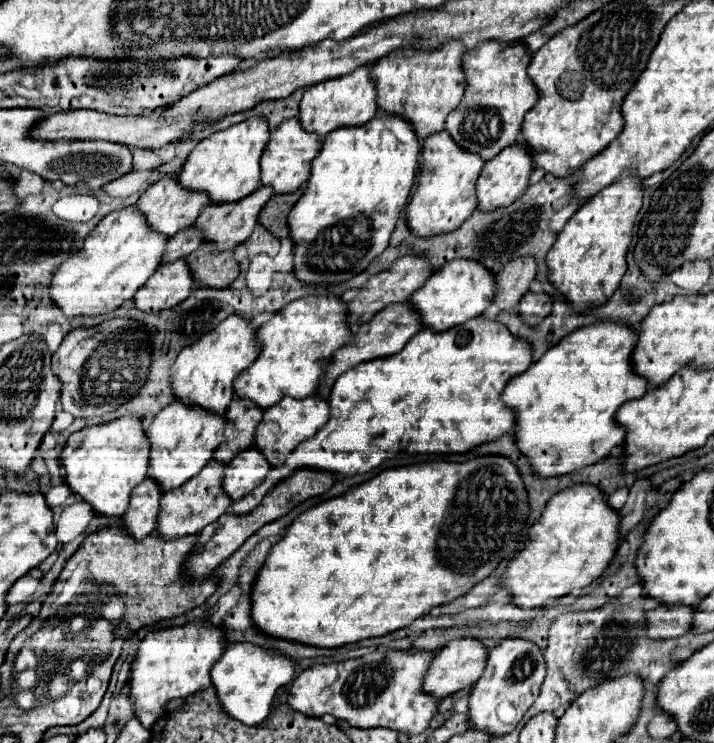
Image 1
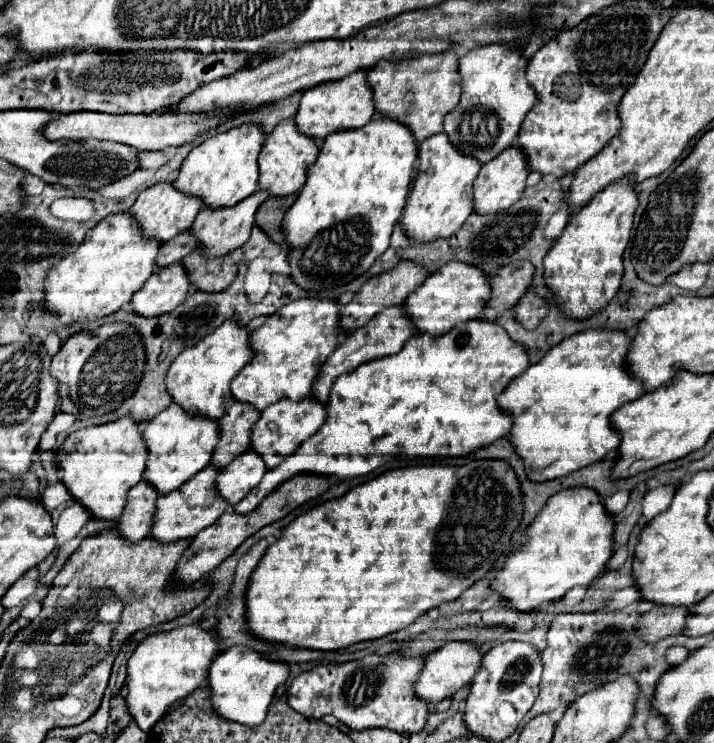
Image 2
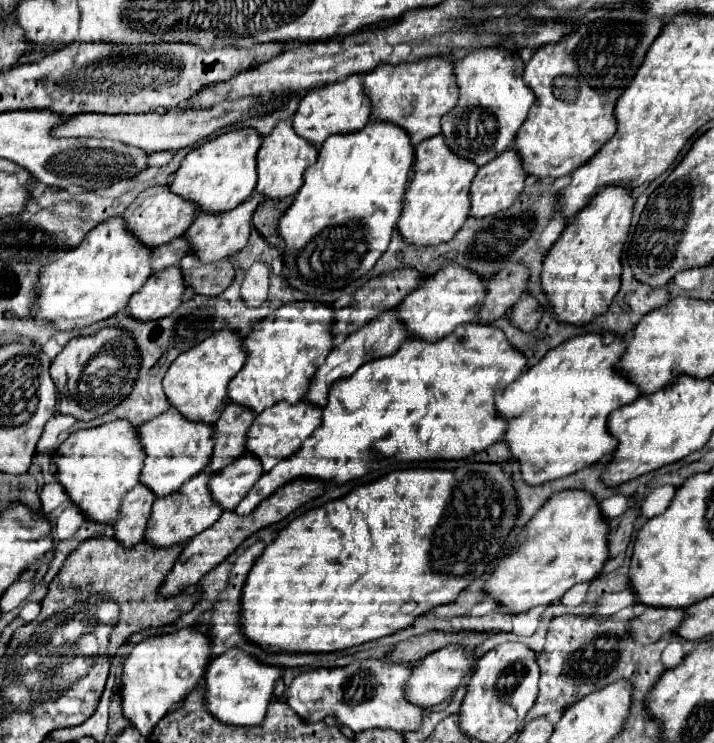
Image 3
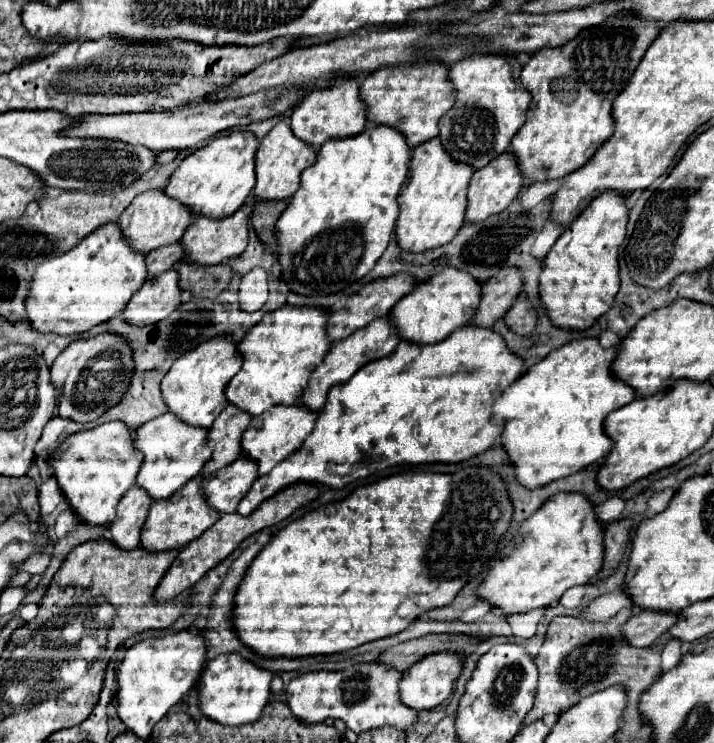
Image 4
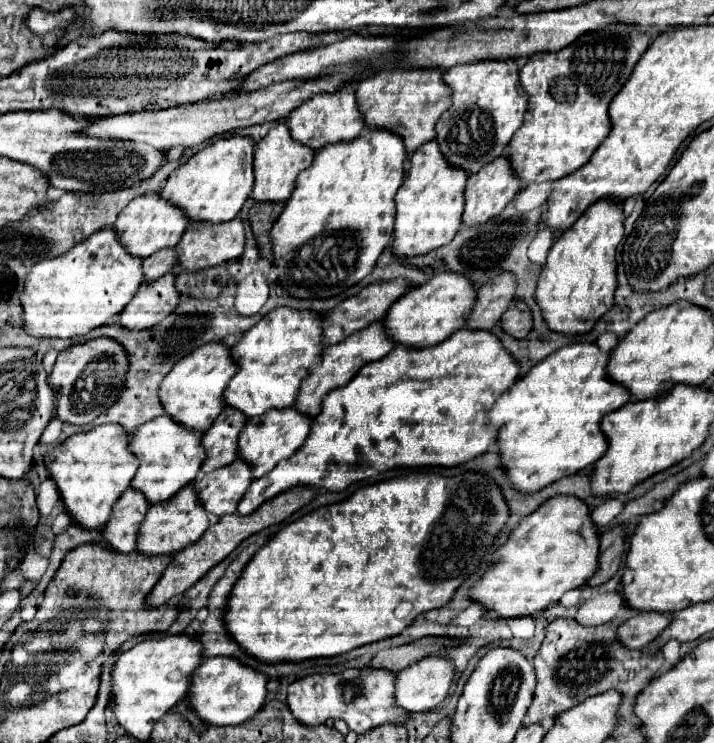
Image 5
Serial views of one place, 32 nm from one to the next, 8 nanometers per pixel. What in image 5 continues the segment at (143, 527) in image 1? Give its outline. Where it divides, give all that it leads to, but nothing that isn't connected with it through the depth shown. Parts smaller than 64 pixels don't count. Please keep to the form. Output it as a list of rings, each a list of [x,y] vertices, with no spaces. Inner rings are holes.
[[[128,488],[112,508],[112,520],[104,524],[104,544],[116,552],[132,552],[136,548],[136,534],[138,526],[148,512],[146,498],[138,492]]]

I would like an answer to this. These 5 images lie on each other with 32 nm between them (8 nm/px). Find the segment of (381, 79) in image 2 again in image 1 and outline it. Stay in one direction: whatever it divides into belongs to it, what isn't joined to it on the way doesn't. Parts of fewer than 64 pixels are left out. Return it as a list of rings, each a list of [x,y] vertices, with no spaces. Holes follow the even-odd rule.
[[[446,42],[442,50],[402,50],[386,56],[372,66],[372,80],[376,80],[376,96],[380,110],[396,114],[416,128],[420,140],[444,130],[446,116],[460,104],[464,96],[464,72],[462,72],[462,42]]]

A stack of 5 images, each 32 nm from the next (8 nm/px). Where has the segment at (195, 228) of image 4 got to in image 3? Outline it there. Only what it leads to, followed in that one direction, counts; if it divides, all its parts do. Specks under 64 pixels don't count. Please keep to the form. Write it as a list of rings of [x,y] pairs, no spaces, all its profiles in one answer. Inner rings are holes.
[[[254,194],[244,204],[240,204],[238,208],[234,208],[230,212],[224,212],[224,214],[198,212],[192,226],[184,234],[184,236],[188,236],[188,240],[192,244],[192,254],[200,256],[200,260],[204,260],[204,262],[216,262],[216,260],[238,254],[248,244],[248,236],[250,236],[250,228],[252,228],[252,214],[262,200],[264,200],[264,196]]]

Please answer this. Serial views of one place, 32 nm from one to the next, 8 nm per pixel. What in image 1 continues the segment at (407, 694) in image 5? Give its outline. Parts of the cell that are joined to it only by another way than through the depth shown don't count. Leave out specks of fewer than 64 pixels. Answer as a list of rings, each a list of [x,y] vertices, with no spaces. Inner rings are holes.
[[[462,638],[462,640],[448,642],[440,652],[434,654],[434,660],[428,666],[428,672],[424,674],[424,684],[422,684],[424,694],[442,700],[446,696],[456,694],[462,688],[470,688],[476,682],[476,678],[480,676],[480,672],[484,670],[486,658],[488,658],[488,648],[484,646],[482,640]]]

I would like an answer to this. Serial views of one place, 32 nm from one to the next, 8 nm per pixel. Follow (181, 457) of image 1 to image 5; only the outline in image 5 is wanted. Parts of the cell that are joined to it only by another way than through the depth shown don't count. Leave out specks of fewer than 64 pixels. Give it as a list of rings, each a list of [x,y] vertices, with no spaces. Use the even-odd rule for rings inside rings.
[[[166,414],[136,428],[136,432],[130,438],[130,450],[138,456],[140,466],[136,470],[136,476],[132,478],[132,488],[142,492],[148,504],[170,500],[178,490],[182,490],[196,478],[200,464],[206,456],[200,444],[200,434],[202,432],[182,428]]]

